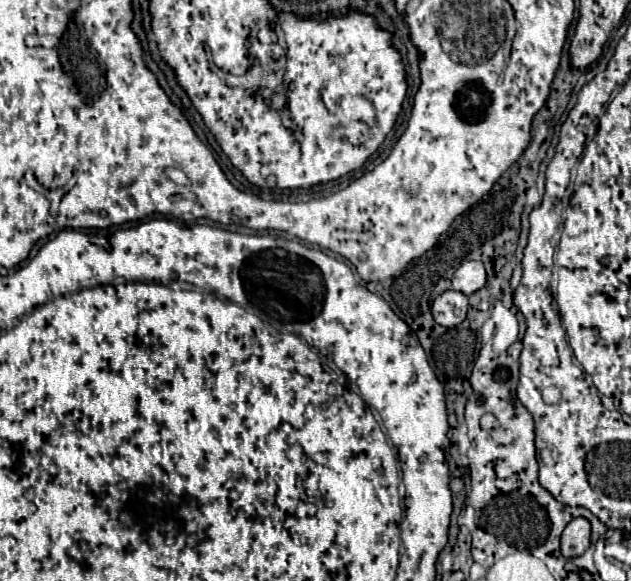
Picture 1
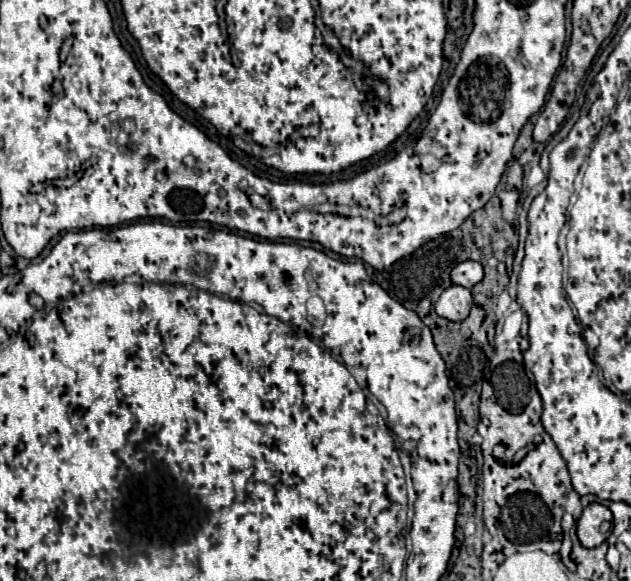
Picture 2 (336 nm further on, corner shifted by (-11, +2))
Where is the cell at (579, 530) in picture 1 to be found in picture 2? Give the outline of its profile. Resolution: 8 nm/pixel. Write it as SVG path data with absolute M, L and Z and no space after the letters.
M592 502L584 508L578 520L578 538L584 548L596 548L612 534L612 512L600 504Z

